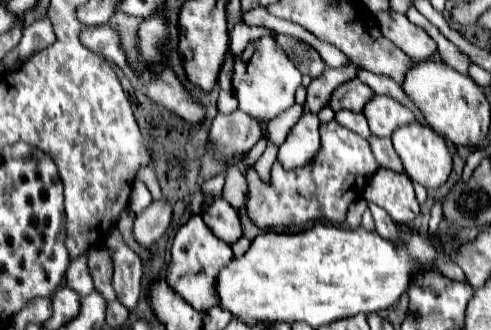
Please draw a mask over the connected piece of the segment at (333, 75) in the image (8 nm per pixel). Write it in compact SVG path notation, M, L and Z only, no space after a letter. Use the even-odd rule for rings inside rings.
M350 64L342 70L334 70L334 68L326 68L324 76L318 80L312 80L308 86L308 98L304 104L304 114L318 114L324 106L328 106L332 92L338 88L338 84L344 84L348 80L354 78L358 66Z

